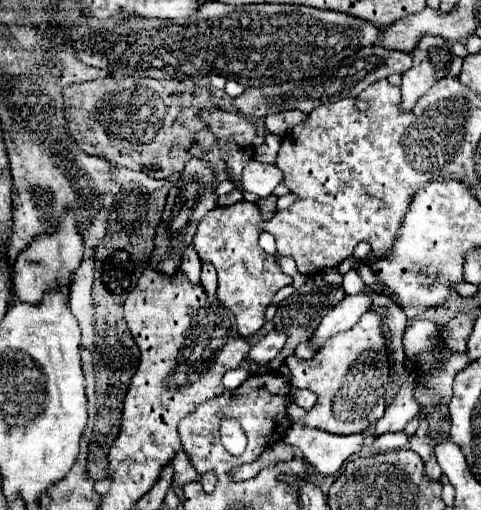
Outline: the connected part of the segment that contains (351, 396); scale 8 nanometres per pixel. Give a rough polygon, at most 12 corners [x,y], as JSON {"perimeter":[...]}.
{"perimeter":[[368,311],[314,359],[294,353],[292,385],[318,393],[294,423],[366,431],[384,415],[384,315]]}

